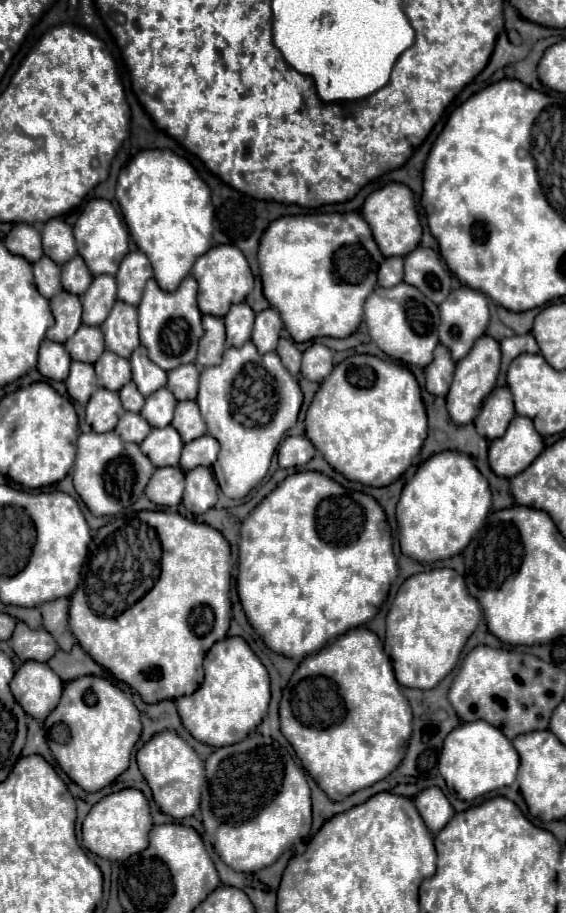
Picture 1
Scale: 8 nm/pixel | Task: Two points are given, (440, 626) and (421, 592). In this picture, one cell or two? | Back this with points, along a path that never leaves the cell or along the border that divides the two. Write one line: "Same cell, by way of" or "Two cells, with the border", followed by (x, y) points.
Same cell, by way of (444, 622)

